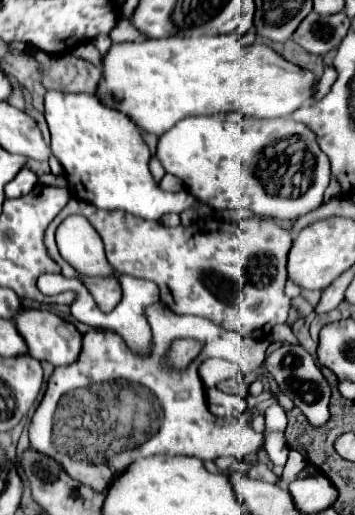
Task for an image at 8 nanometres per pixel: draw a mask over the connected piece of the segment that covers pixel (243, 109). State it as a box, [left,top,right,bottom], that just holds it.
[98,35,316,135]

